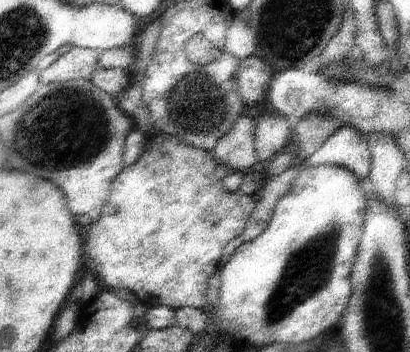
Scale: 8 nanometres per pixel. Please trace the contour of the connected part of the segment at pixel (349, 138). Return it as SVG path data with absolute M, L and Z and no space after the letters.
M342 125L310 159L300 161L302 169L320 167L320 165L336 165L354 173L362 183L368 183L372 171L372 153L366 141L366 135L356 131L354 127Z

